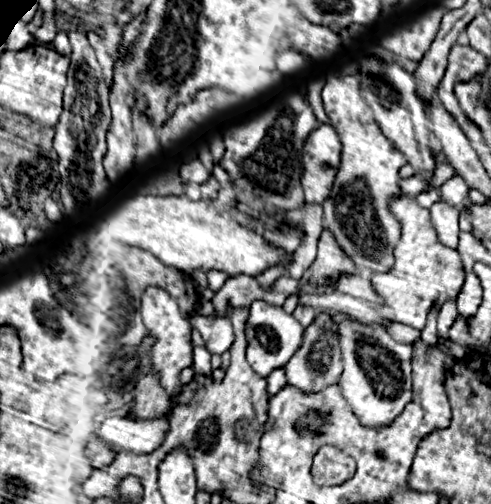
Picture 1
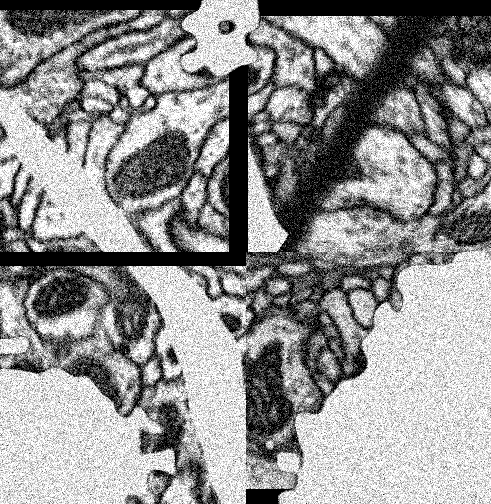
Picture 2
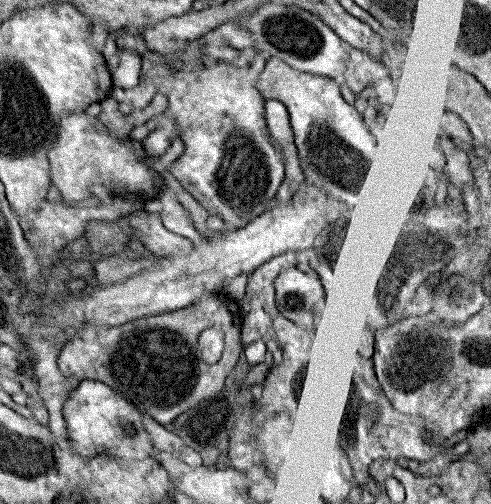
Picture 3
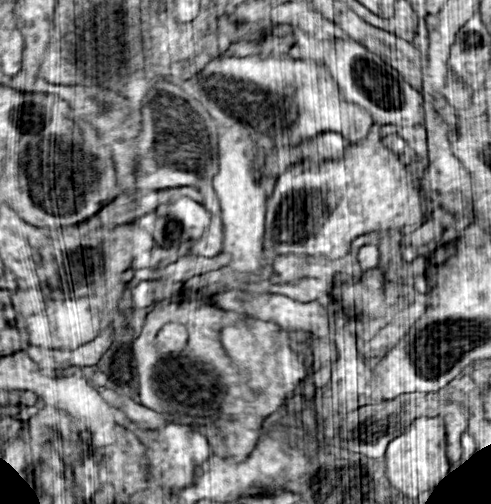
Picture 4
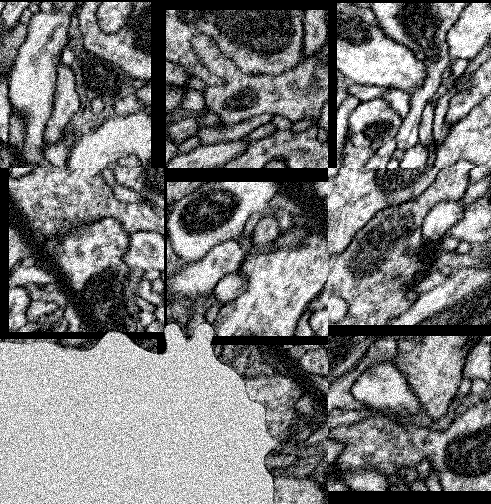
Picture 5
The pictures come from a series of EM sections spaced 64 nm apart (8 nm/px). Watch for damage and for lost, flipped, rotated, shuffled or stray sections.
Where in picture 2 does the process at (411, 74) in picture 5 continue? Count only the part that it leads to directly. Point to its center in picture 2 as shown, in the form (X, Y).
(357, 44)

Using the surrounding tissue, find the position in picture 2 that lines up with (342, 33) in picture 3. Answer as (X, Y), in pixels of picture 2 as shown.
(159, 48)

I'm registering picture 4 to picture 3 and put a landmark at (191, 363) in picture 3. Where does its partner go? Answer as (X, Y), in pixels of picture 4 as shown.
(171, 358)

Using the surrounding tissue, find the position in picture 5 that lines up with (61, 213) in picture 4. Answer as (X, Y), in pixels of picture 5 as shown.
(285, 43)

